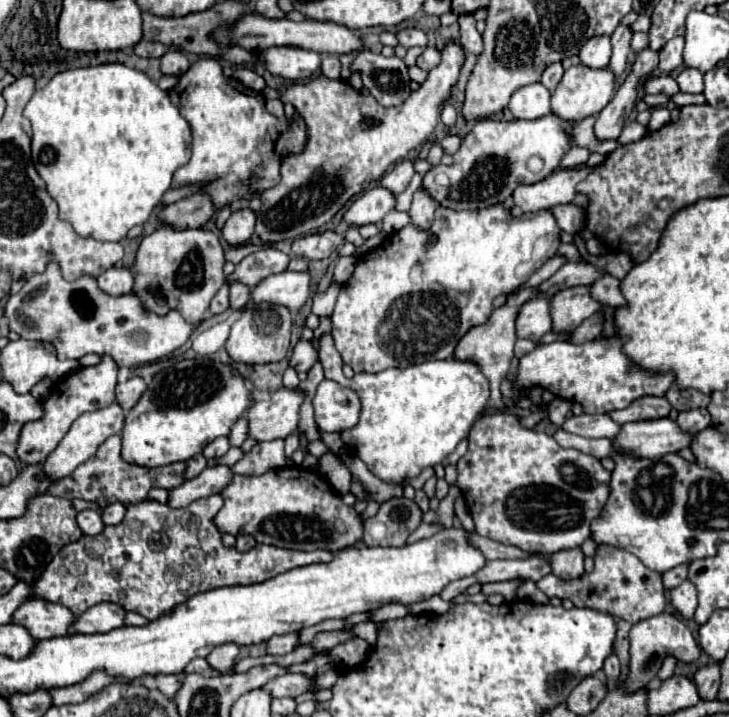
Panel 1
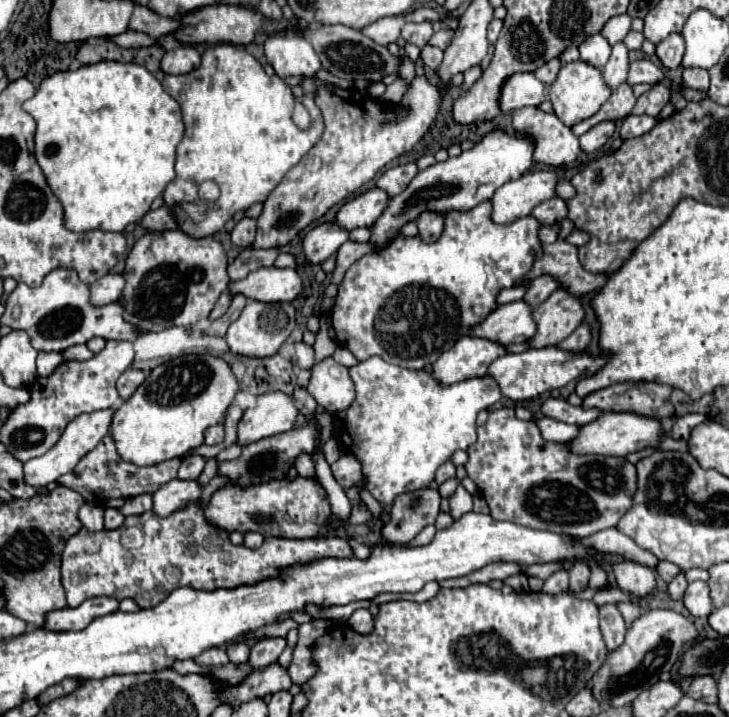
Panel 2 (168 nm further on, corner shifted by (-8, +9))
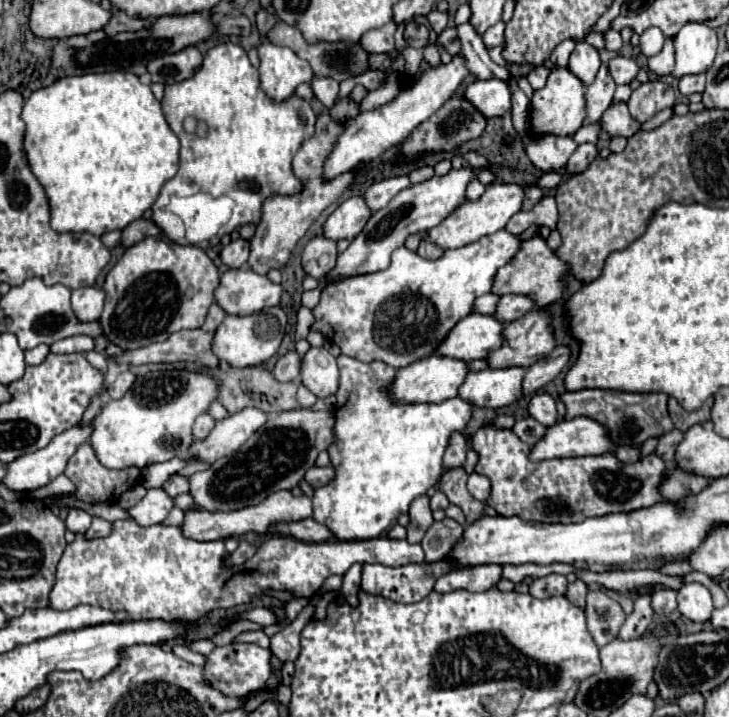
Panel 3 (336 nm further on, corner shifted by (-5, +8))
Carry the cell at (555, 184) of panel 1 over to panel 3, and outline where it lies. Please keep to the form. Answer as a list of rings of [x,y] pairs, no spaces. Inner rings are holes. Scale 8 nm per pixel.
[[[493,185],[477,201],[469,201],[469,199],[463,201],[463,205],[459,205],[459,209],[451,213],[451,217],[445,217],[435,229],[429,229],[423,237],[427,237],[427,241],[439,245],[441,249],[457,249],[457,247],[469,245],[479,237],[485,237],[503,229],[505,223],[517,211],[521,211],[523,197],[525,197],[525,189],[521,185]]]

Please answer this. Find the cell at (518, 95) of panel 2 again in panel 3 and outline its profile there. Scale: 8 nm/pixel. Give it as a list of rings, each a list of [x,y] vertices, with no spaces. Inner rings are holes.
[[[475,79],[469,83],[463,91],[463,97],[483,113],[483,117],[501,117],[511,109],[511,91],[505,81],[499,79],[487,79],[479,81]]]

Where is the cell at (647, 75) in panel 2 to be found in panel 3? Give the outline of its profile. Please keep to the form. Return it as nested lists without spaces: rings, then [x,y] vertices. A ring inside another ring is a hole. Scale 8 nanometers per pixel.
[[[613,57],[607,61],[607,69],[611,73],[611,77],[615,79],[617,85],[623,85],[623,83],[631,83],[639,71],[637,63],[633,59],[627,59],[627,57]]]

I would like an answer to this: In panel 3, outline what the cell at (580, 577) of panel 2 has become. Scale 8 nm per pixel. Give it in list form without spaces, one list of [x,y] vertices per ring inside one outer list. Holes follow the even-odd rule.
[[[577,579],[575,583],[571,583],[569,585],[569,589],[567,589],[567,599],[575,605],[575,607],[579,607],[579,609],[583,609],[585,607],[585,595],[587,595],[587,585],[581,581],[581,579]]]

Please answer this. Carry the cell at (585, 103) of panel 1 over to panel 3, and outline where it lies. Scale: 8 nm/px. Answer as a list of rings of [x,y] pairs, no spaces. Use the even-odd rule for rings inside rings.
[[[555,67],[547,77],[547,85],[543,89],[533,91],[531,95],[531,133],[535,137],[543,137],[543,133],[555,133],[557,137],[573,137],[585,119],[585,87],[583,83],[569,71]]]

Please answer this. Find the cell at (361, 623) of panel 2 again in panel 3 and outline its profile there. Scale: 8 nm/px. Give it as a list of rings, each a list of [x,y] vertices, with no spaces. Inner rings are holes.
[[[355,563],[343,577],[343,587],[341,587],[341,593],[343,597],[347,597],[347,601],[351,605],[357,605],[357,589],[359,589],[359,583],[361,583],[361,565]]]

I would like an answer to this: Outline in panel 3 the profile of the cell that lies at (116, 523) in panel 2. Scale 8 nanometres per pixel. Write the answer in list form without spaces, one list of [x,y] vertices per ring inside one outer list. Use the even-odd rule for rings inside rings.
[[[93,519],[91,527],[85,531],[87,539],[95,539],[95,537],[107,537],[111,533],[111,523],[105,519]]]

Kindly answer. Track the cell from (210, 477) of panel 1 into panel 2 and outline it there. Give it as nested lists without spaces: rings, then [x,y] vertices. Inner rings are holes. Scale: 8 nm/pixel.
[[[170,480],[154,494],[152,510],[160,516],[168,516],[178,508],[184,508],[190,502],[196,502],[202,496],[204,486],[198,480]]]

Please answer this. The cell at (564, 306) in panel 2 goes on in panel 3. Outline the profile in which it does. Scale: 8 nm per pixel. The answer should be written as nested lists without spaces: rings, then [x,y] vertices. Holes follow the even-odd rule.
[[[533,307],[521,319],[507,323],[503,333],[507,333],[507,341],[503,341],[495,353],[485,357],[491,369],[503,369],[507,365],[531,367],[555,347],[549,317],[539,307]]]

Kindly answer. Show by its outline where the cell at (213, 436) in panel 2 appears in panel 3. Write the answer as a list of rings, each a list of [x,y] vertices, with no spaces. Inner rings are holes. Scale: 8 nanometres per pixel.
[[[201,413],[193,425],[193,439],[205,439],[209,435],[209,431],[213,429],[215,425],[215,419],[209,415],[209,413]]]

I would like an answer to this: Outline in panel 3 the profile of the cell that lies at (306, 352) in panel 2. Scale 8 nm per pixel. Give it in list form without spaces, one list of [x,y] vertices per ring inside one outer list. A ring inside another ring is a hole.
[[[289,351],[283,357],[279,357],[279,361],[275,363],[273,377],[277,381],[293,381],[299,377],[299,369],[301,369],[301,355],[295,351]]]

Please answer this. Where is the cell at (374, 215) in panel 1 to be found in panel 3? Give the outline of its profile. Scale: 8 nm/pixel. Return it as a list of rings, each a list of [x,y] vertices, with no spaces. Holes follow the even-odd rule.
[[[351,197],[327,217],[323,225],[323,237],[333,241],[339,241],[339,239],[351,241],[361,233],[369,217],[371,217],[371,211],[365,205],[363,197]]]

